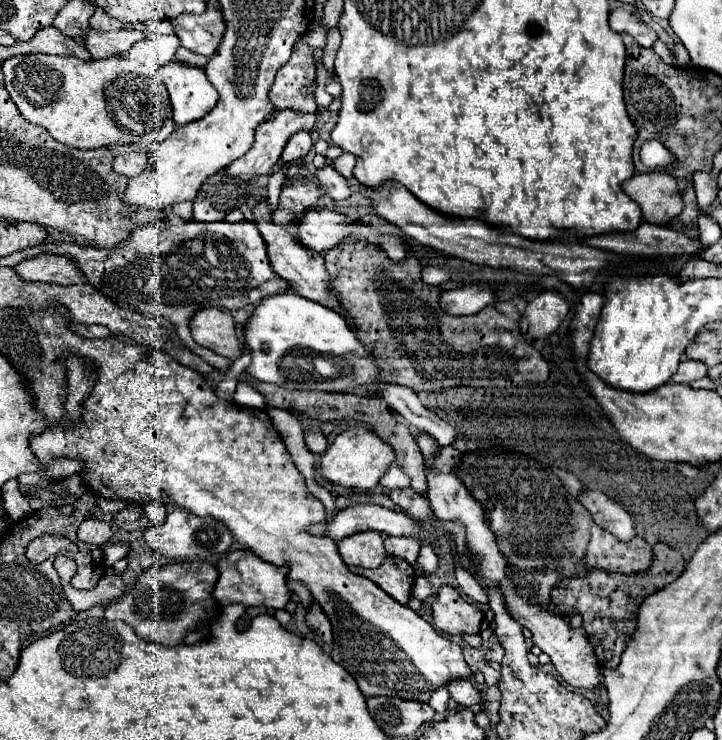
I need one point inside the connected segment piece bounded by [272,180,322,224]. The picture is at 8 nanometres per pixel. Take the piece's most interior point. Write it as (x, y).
(301, 195)

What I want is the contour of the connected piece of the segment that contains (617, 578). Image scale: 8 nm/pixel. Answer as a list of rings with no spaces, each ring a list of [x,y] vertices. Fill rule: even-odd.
[[[664,544],[654,546],[654,562],[648,568],[648,572],[642,572],[638,576],[624,576],[624,574],[608,574],[602,570],[590,570],[584,578],[570,578],[562,580],[560,586],[568,590],[554,590],[552,602],[560,610],[560,614],[568,616],[570,612],[578,612],[584,618],[584,630],[588,638],[592,640],[596,658],[606,668],[616,668],[620,662],[620,654],[626,648],[626,642],[630,634],[634,632],[634,620],[638,604],[664,588],[666,584],[674,582],[684,570],[684,558],[674,548],[668,548]]]

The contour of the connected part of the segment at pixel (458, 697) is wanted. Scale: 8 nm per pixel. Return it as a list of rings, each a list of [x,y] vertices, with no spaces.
[[[454,680],[446,688],[460,708],[476,708],[480,704],[480,694],[470,680]]]

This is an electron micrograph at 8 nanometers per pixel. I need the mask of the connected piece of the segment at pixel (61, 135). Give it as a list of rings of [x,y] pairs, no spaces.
[[[174,34],[144,38],[124,56],[104,60],[76,60],[76,56],[28,54],[2,62],[6,90],[20,114],[46,128],[52,138],[72,148],[100,148],[110,144],[152,144],[166,140],[176,128],[168,90],[154,82],[160,66],[174,58],[180,42]]]

